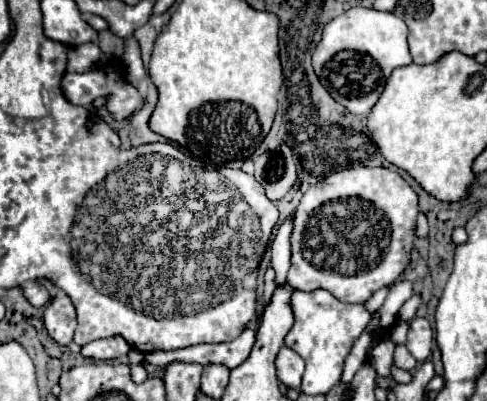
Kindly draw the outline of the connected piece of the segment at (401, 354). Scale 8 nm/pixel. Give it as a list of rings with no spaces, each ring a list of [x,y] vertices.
[[[397,345],[397,347],[395,347],[393,363],[395,363],[395,367],[399,367],[399,369],[407,369],[407,371],[411,371],[411,369],[417,367],[417,361],[411,357],[411,353],[407,351],[405,345]]]

